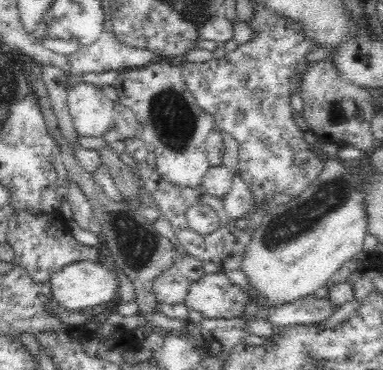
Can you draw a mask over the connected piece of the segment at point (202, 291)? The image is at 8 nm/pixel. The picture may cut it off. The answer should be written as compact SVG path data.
M225 272L204 274L189 287L185 305L203 314L206 319L241 317L250 295L231 283Z

